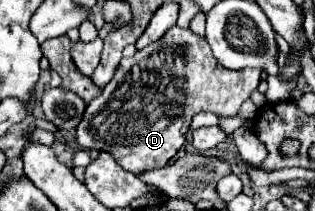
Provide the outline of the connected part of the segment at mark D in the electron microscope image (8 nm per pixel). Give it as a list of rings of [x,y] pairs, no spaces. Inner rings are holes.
[[[173,26],[157,42],[153,42],[151,46],[145,46],[133,58],[123,58],[119,62],[115,76],[103,88],[101,96],[87,106],[83,120],[79,122],[75,130],[77,144],[91,150],[111,152],[125,170],[135,174],[163,168],[183,146],[183,136],[187,134],[191,118],[197,112],[209,110],[217,114],[219,118],[235,118],[241,104],[259,86],[261,74],[263,72],[255,68],[227,70],[225,66],[219,66],[203,36],[197,36],[191,28]]]

